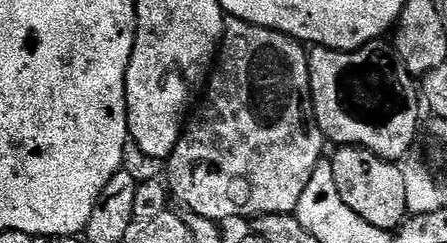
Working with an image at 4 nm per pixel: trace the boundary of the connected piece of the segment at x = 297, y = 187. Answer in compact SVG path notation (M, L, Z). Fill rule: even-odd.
M227 19L226 29L222 31L222 42L218 49L216 63L208 77L208 83L204 88L206 101L197 105L198 113L189 117L181 138L176 142L170 159L165 161L166 176L165 183L168 191L175 201L183 204L186 212L195 212L197 216L203 216L215 222L222 220L234 220L237 216L250 216L257 218L270 214L284 214L289 216L297 213L300 194L304 194L304 186L308 186L308 178L312 178L312 170L316 170L319 160L323 159L322 144L324 137L320 126L312 118L312 105L310 102L310 58L307 49L299 41L285 36L264 26L249 24L243 20Z

